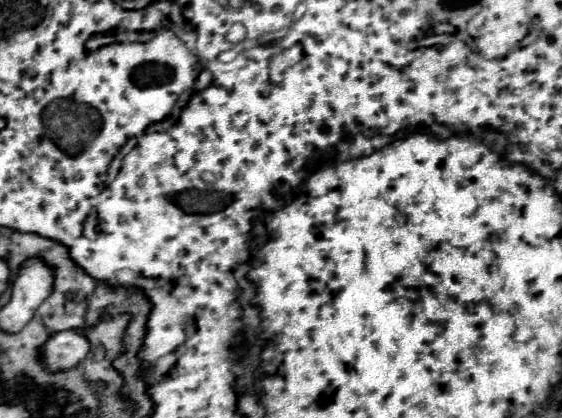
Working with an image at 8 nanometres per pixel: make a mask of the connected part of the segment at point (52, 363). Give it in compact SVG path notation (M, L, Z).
M83 328L65 330L53 334L42 349L42 363L51 370L71 370L75 368L89 352L91 344Z

